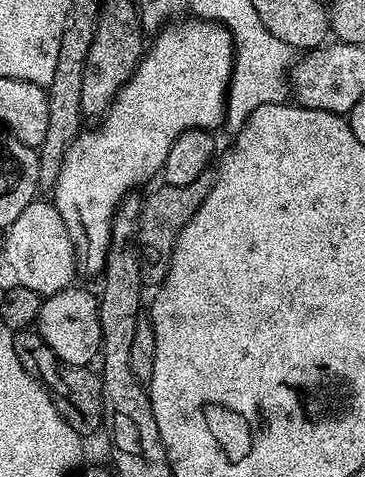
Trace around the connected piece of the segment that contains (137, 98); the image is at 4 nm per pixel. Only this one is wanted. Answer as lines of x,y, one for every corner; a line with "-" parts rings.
203,20
191,21
192,22
181,21
179,24
169,25
153,37
156,38
153,42
151,39
150,45
144,51
144,57
141,58
139,64
136,65
136,71
130,76
130,80
126,85
116,94
116,99
112,102
111,109
108,110
108,113
104,116
100,124
102,125
100,130
94,130
90,134
88,134
88,132
80,133
70,144
70,148
66,152
63,166
59,172
59,178
54,187
54,195
56,194
56,198
54,197
54,205
72,236
72,243
76,248
76,261
81,271
103,271
104,265
106,264
106,256
108,255
110,236
112,235
112,217
116,215
120,203
129,195
127,194
128,190
134,189
135,186
142,185
151,174
159,175
161,171
163,171
164,161
170,152
170,144
174,144
174,140
178,140
178,136
182,136
182,132
186,132
187,130
211,131
213,129
212,126
221,125
221,123
224,122
224,108
228,96
228,81
232,79
232,37
228,30
219,24
213,24

